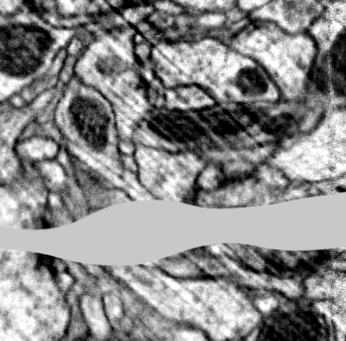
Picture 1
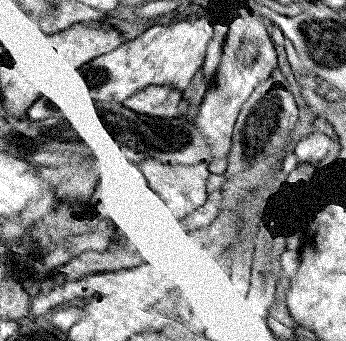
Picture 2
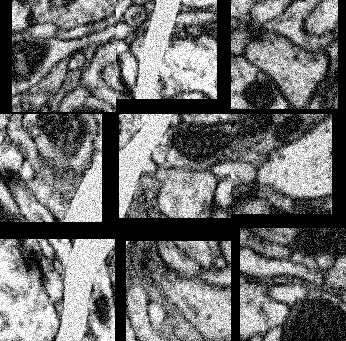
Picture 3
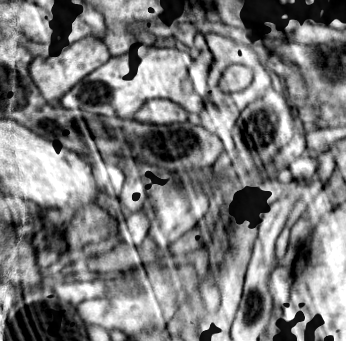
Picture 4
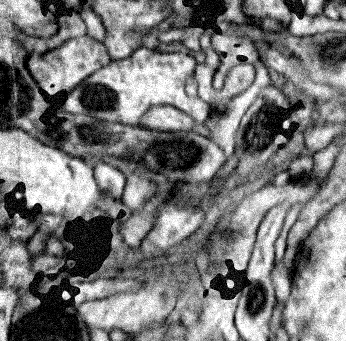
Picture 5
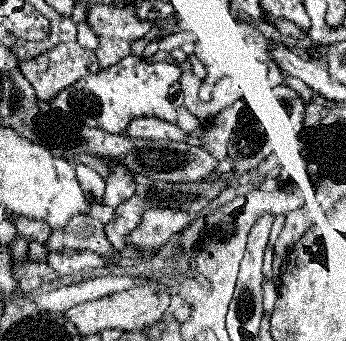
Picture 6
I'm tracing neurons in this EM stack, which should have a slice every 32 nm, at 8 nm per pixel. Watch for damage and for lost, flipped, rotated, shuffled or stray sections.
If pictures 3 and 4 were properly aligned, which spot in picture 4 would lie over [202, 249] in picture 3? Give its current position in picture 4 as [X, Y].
[166, 228]

